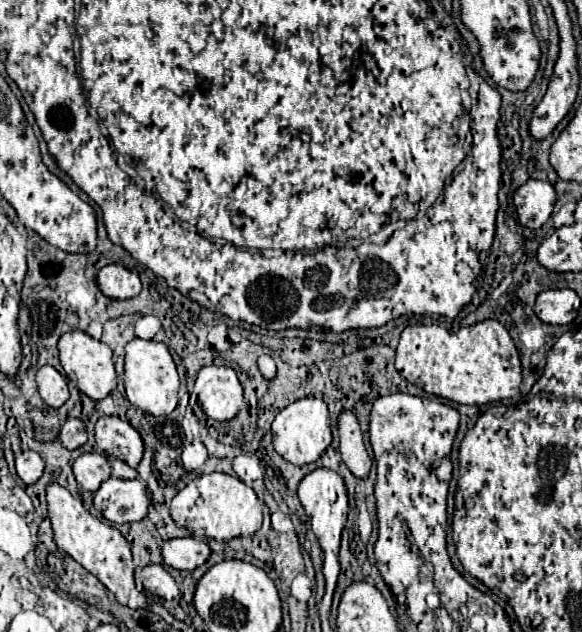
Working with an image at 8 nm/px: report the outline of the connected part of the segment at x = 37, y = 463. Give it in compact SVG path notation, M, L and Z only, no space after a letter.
M26 450L20 456L16 456L16 472L24 484L36 484L38 478L42 476L42 470L44 470L44 460L36 452Z

